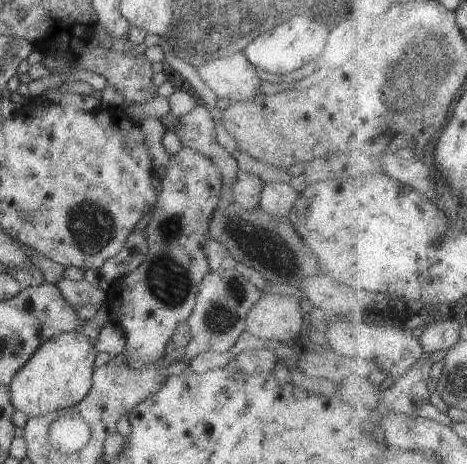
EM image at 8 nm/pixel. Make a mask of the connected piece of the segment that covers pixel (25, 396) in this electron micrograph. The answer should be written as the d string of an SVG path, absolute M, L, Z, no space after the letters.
M80 332L59 334L42 343L14 376L10 387L10 396L15 410L21 410L30 418L78 404L78 401L81 401L90 392L97 353L90 337Z

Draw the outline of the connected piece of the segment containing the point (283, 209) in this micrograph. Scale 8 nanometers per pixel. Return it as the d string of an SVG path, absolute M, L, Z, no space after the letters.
M275 179L263 183L259 204L268 214L286 217L298 195L290 183Z

